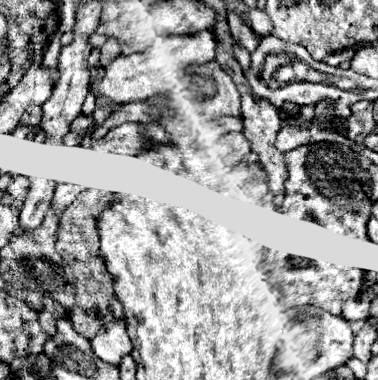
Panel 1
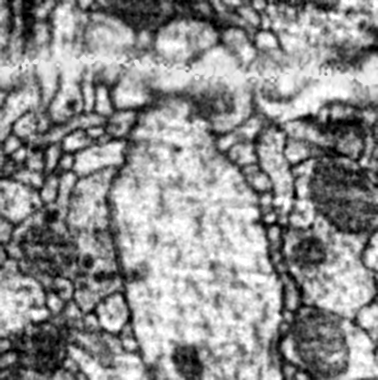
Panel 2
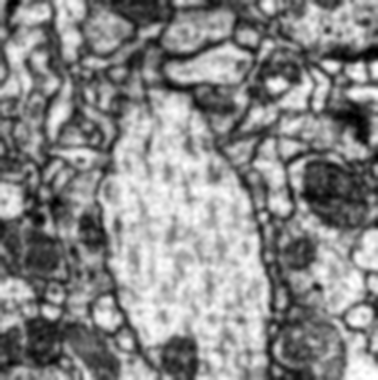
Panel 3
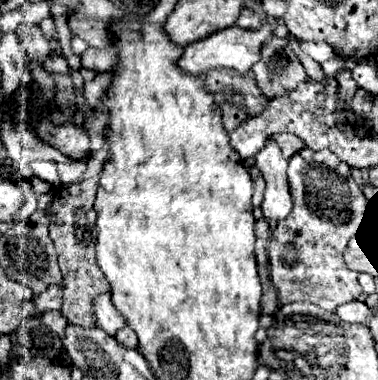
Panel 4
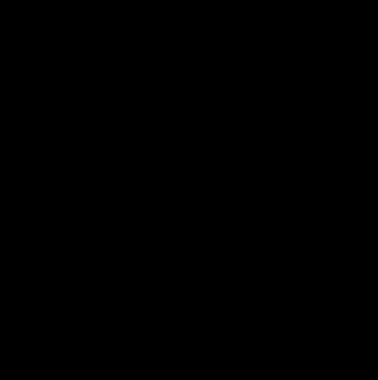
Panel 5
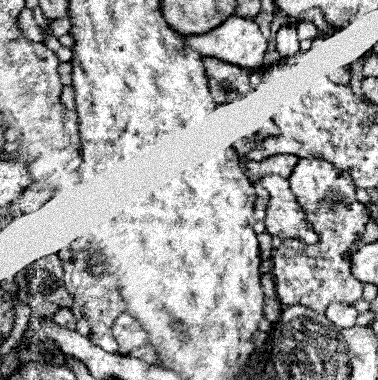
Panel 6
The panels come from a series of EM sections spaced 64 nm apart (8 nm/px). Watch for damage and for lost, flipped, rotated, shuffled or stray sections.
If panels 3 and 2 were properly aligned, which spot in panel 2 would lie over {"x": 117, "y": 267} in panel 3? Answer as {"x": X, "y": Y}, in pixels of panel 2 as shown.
{"x": 124, "y": 267}

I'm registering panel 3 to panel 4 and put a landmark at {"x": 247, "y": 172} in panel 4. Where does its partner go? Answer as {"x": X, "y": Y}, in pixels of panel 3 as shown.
{"x": 245, "y": 179}

